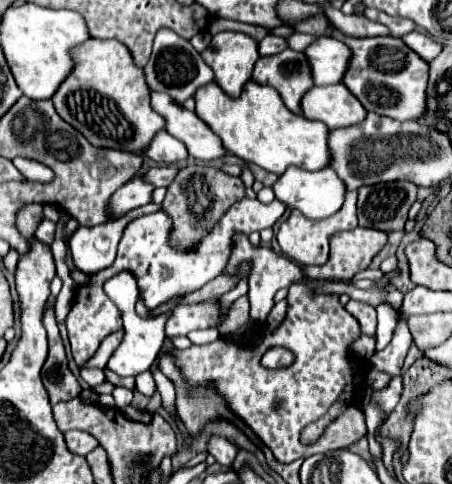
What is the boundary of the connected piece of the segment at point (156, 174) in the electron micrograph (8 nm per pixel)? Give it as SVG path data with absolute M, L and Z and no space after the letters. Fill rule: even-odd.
M162 165L162 167L152 167L146 175L142 175L142 179L154 187L168 187L176 175L176 167L172 165Z

